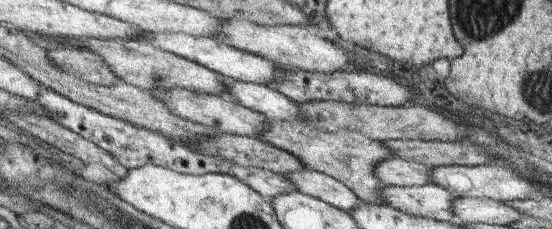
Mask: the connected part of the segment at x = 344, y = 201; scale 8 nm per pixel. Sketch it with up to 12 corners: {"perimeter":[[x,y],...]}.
{"perimeter":[[302,167],[286,177],[298,191],[343,211],[360,202],[345,184]]}

